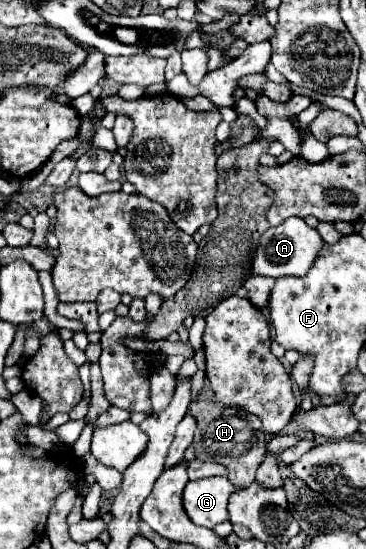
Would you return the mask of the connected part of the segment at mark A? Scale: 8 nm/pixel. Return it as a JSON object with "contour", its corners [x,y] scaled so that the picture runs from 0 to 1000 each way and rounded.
{"contour":[[[795,395],[784,403],[773,403],[757,413],[735,413],[713,435],[708,446],[691,461],[691,475],[686,475],[686,497],[691,501],[724,501],[724,505],[828,505],[828,497],[839,497],[839,490],[850,486],[850,475],[861,472],[861,464],[872,461],[872,454],[883,450],[883,435],[877,428],[850,417],[828,399],[817,395]]]}

